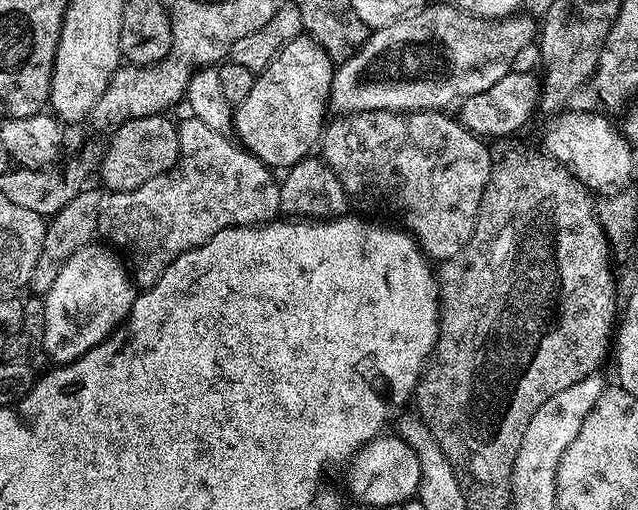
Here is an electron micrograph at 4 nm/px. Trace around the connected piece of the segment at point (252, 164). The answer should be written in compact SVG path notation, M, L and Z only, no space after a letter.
M196 119L188 120L176 126L177 164L168 173L157 175L143 183L143 187L135 187L131 191L110 192L101 202L97 233L105 236L102 238L124 258L132 280L142 290L150 289L175 258L203 244L219 231L263 225L274 220L279 213L279 181L274 170L238 147L226 134L217 133Z

